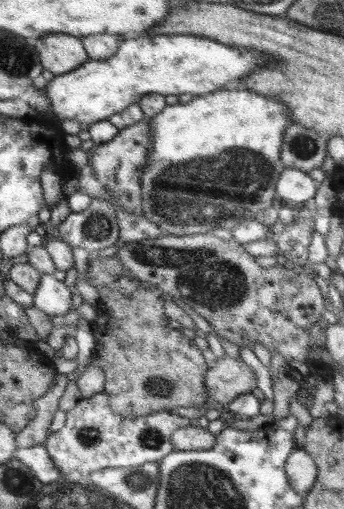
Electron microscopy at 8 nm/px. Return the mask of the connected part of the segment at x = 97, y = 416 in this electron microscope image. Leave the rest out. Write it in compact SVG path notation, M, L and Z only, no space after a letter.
M100 392L79 400L74 408L66 411L64 426L47 436L45 449L61 472L61 478L85 482L93 472L103 468L130 468L159 461L175 450L172 433L187 426L190 419L166 410L136 418L116 414L108 404L108 395Z

